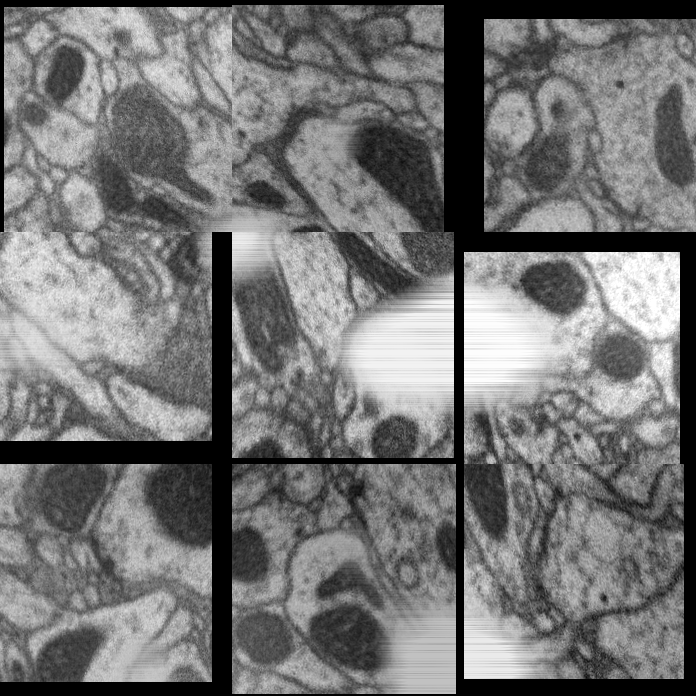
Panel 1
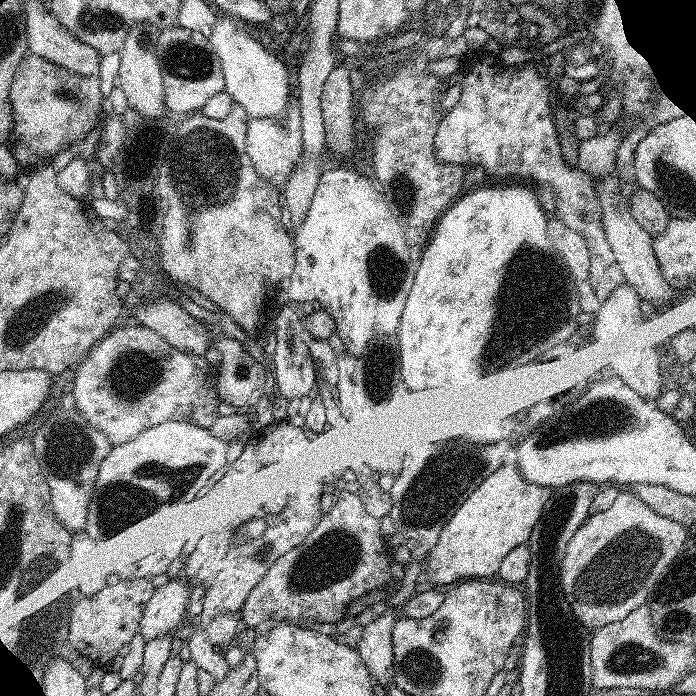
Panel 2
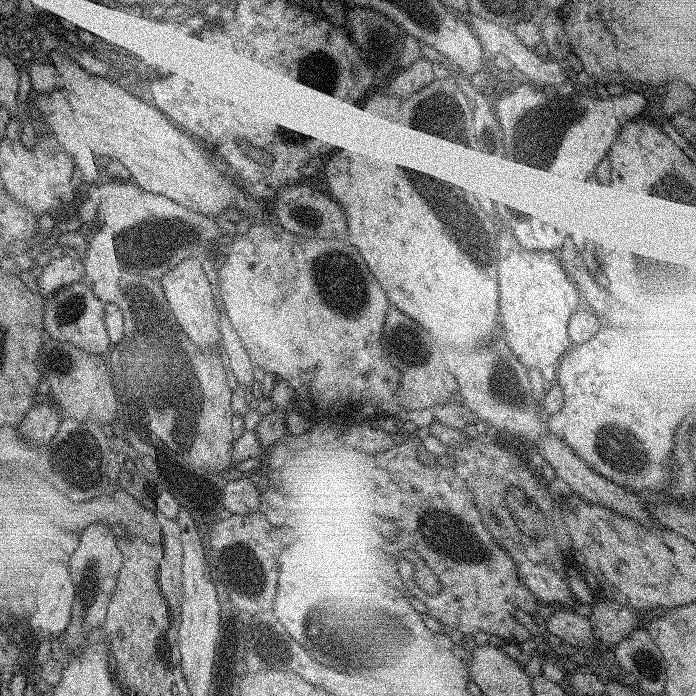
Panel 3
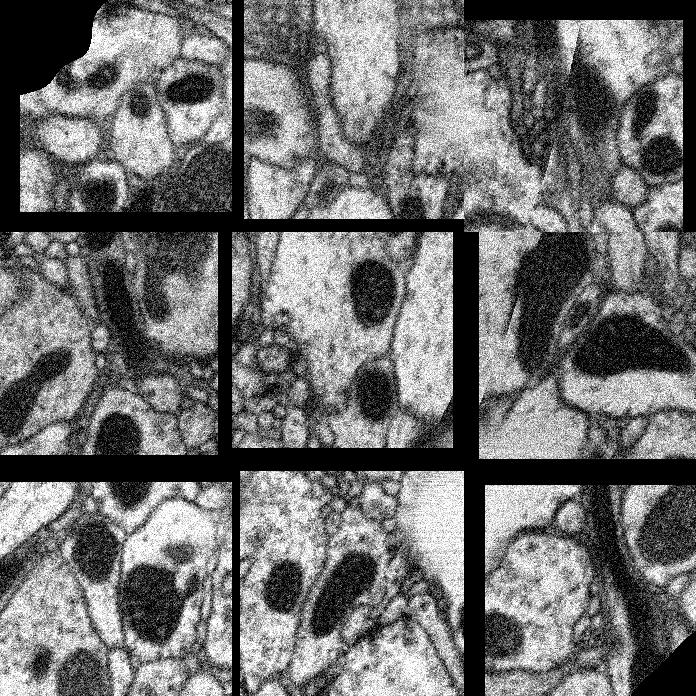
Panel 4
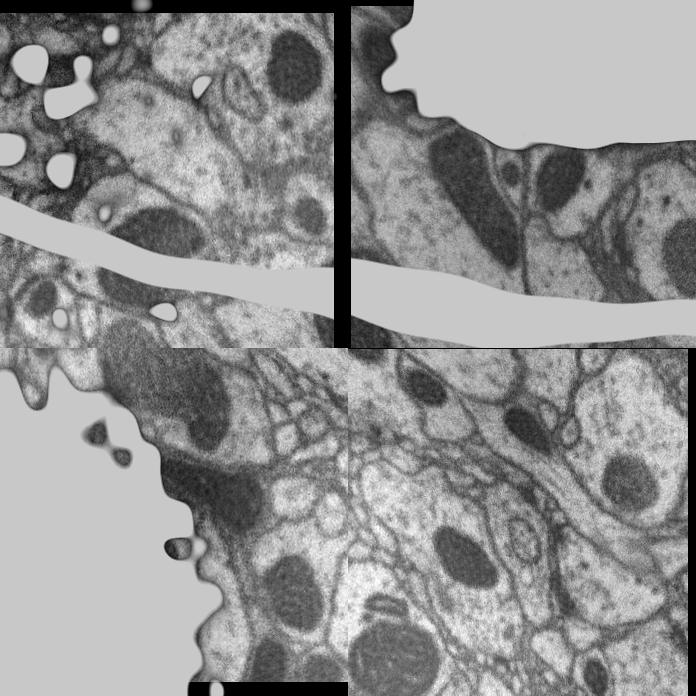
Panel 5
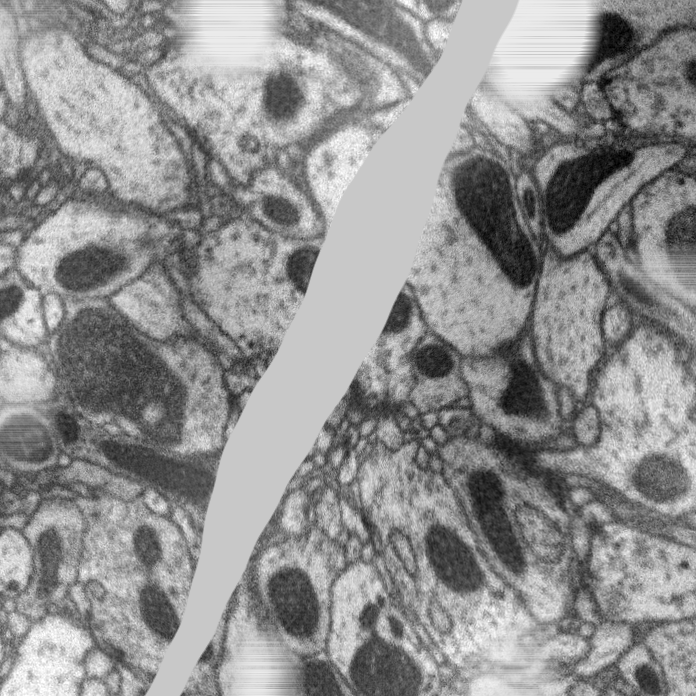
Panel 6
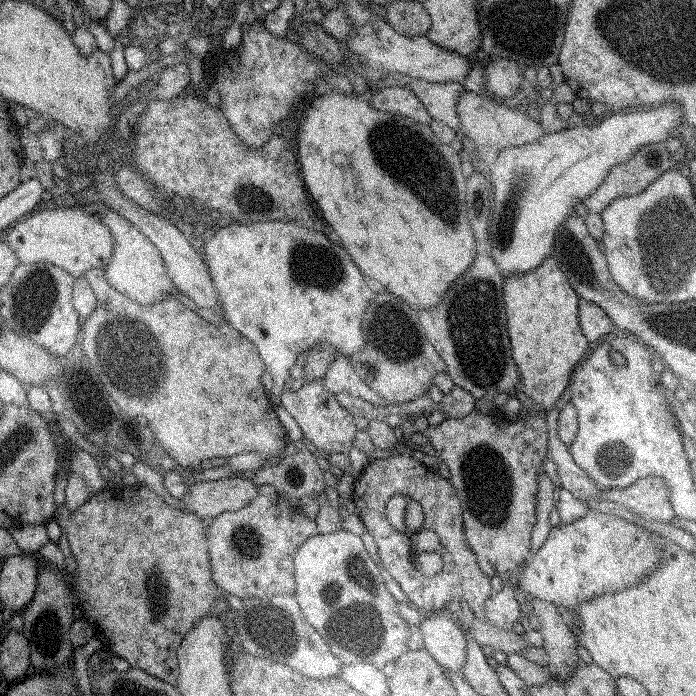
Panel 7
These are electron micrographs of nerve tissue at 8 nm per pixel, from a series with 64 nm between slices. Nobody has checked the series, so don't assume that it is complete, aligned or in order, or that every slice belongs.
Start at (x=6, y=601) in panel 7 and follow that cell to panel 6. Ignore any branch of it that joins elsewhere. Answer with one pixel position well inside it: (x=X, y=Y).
(x=12, y=553)

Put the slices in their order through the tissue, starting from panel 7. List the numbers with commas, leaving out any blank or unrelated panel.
7, 2, 1, 4, 6, 3, 5

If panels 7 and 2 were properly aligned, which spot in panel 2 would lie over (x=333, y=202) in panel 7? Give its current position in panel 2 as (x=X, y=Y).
(x=441, y=246)

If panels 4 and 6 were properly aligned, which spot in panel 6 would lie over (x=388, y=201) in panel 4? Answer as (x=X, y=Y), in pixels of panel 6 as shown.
(x=237, y=213)

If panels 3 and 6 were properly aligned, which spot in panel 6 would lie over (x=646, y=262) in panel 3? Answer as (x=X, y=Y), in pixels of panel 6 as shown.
(x=681, y=241)

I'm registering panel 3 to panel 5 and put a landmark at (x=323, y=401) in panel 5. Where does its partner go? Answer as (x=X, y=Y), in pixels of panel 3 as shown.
(x=283, y=408)

